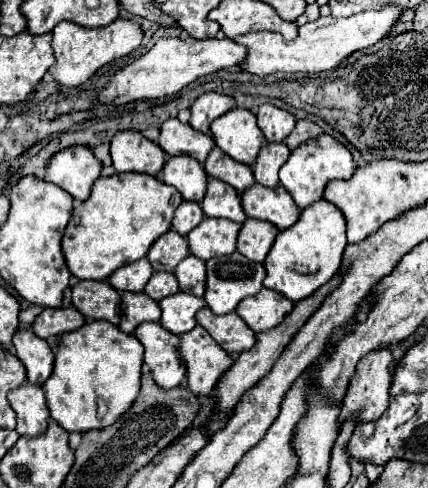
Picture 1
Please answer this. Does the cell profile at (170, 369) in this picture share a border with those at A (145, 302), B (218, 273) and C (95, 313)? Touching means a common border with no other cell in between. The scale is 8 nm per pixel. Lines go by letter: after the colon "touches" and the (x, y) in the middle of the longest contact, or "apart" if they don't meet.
A: touches (142, 323)
B: apart
C: apart

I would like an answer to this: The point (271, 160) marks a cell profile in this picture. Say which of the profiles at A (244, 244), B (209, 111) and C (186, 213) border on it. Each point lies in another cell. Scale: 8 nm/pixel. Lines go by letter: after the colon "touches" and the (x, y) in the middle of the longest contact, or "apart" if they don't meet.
A: apart
B: apart
C: apart

